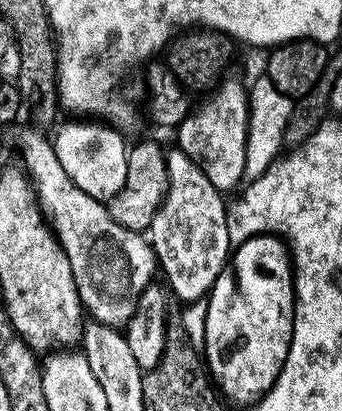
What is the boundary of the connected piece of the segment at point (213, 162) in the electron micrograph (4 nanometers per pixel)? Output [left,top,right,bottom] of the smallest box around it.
[175,81,249,195]

